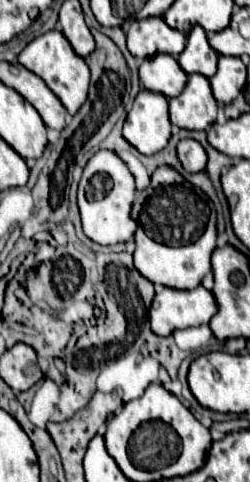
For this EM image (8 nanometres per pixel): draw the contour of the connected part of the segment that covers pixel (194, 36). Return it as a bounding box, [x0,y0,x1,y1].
[178,25,218,79]

